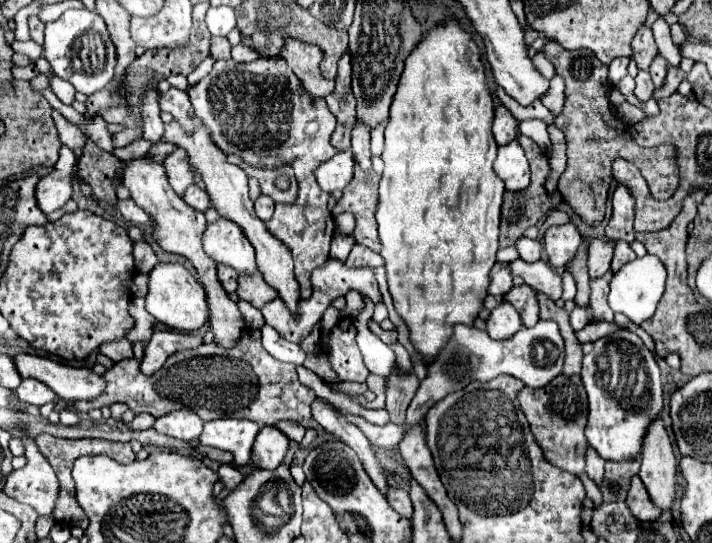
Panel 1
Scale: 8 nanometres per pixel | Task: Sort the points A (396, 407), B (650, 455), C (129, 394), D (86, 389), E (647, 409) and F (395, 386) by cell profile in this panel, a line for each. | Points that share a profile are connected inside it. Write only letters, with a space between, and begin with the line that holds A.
A F
B
C
D
E

